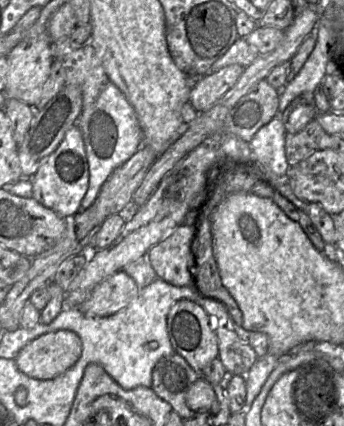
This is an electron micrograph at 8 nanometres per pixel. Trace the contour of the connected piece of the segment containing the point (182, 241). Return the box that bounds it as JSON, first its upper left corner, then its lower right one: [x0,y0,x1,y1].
[147,221,199,290]

